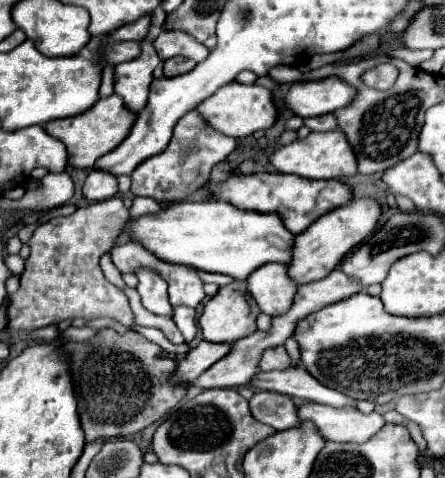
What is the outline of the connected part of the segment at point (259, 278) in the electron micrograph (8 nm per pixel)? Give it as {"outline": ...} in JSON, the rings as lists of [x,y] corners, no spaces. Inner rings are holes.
{"outline":[[[267,263],[255,269],[247,279],[247,293],[255,299],[257,307],[275,317],[283,315],[291,307],[291,299],[297,291],[297,285],[287,275],[287,265]]]}

